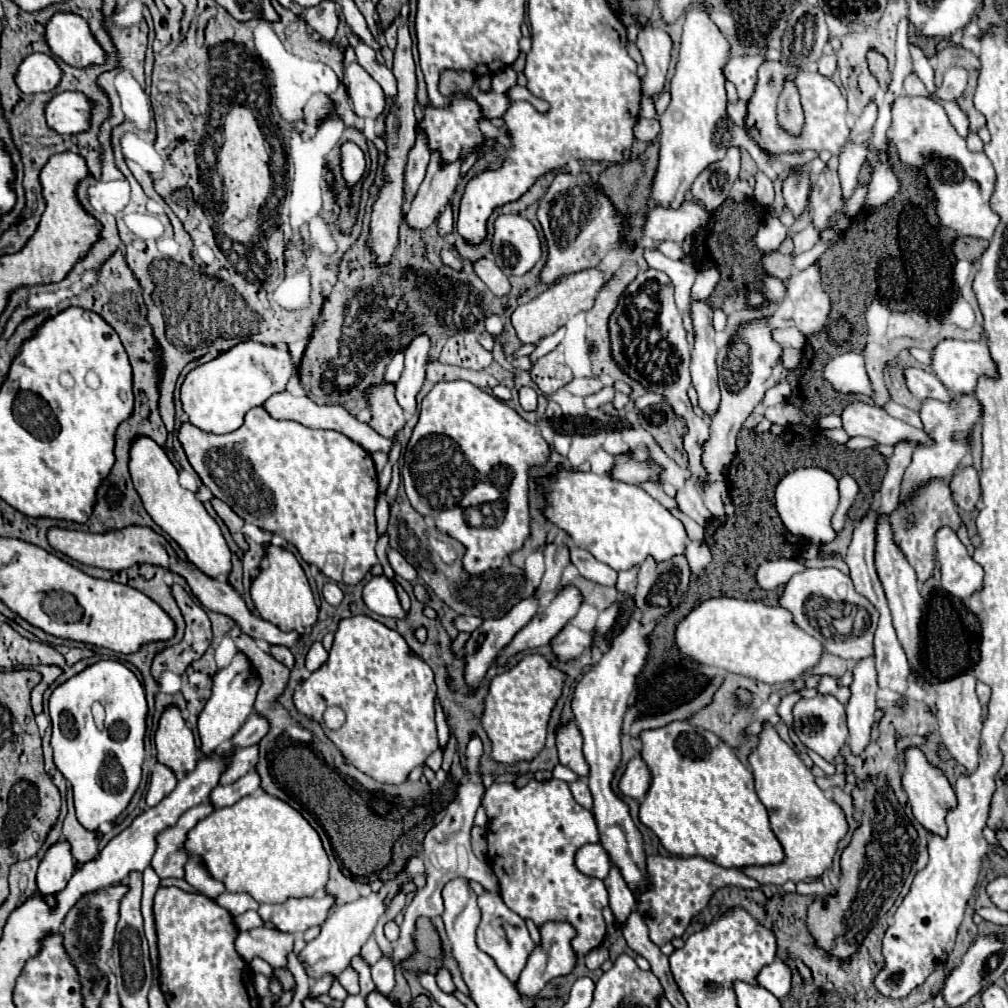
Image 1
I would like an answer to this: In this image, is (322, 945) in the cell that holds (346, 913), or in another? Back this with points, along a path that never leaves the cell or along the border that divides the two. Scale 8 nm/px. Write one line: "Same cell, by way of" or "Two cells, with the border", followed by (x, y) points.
Same cell, by way of (321, 944)

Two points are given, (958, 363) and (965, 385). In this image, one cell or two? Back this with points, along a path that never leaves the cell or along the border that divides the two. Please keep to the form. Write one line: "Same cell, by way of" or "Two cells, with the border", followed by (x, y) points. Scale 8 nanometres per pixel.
Same cell, by way of (955, 374)

